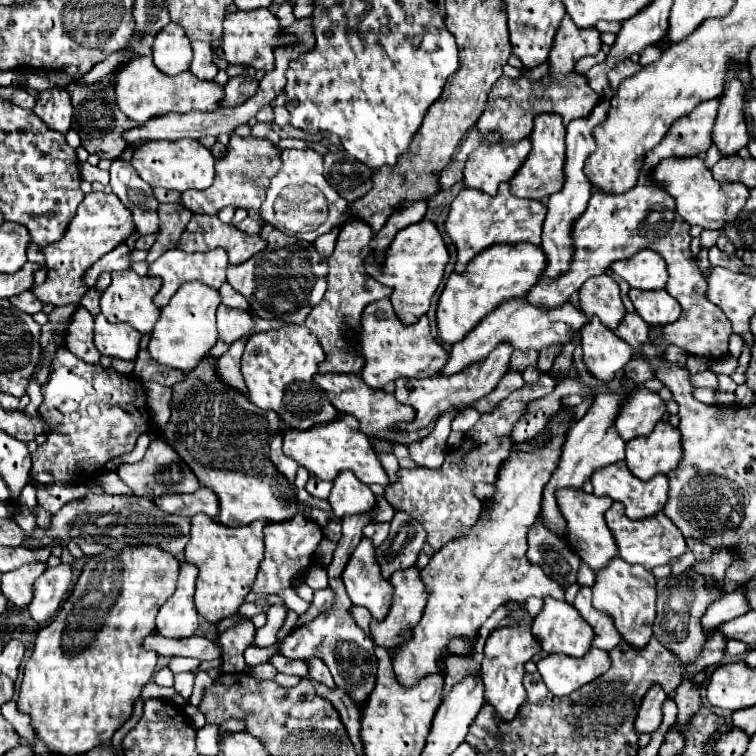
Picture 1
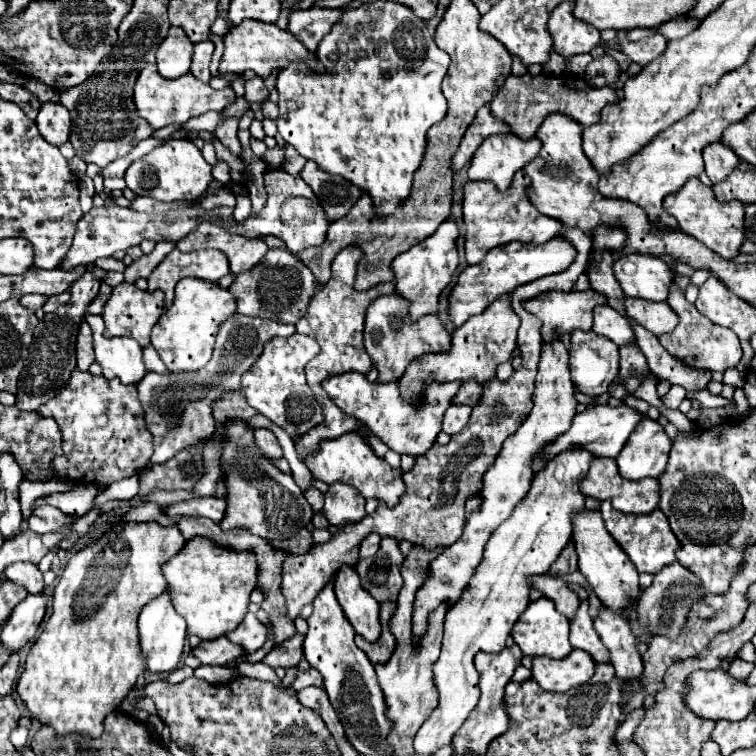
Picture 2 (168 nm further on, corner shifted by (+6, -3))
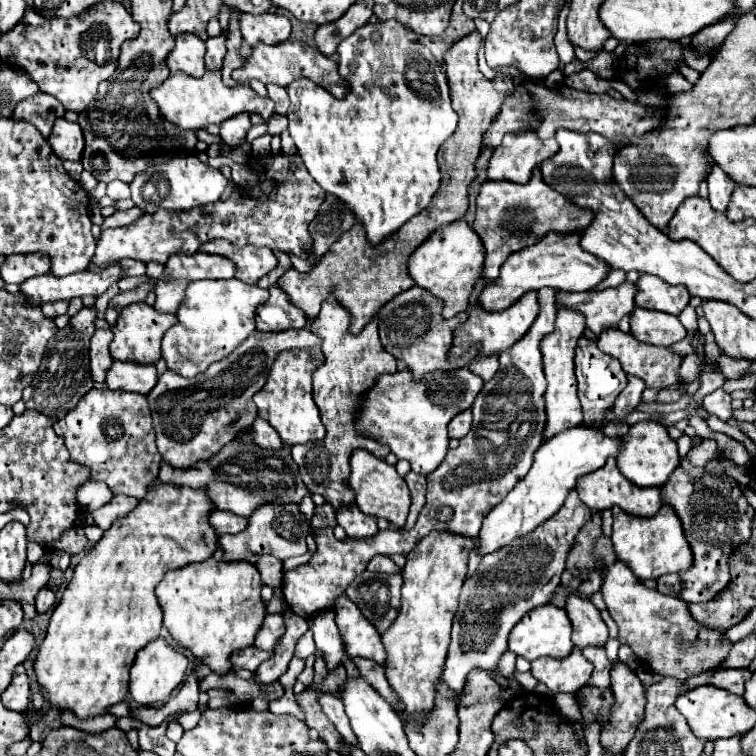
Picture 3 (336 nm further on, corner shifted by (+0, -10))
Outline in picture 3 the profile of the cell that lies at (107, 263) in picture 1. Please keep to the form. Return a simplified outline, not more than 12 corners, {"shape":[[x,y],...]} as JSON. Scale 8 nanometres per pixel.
{"shape":[[83,307],[51,339],[23,391],[27,409],[65,417],[93,389]]}

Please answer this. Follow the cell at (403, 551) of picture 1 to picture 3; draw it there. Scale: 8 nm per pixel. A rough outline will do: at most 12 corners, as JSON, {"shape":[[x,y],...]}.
{"shape":[[365,571],[345,597],[383,635],[399,613],[401,575]]}

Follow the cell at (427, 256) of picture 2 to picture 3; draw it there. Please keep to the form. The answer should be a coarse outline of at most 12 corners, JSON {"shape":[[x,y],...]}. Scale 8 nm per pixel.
{"shape":[[465,219],[433,231],[409,257],[415,285],[467,309],[485,249]]}

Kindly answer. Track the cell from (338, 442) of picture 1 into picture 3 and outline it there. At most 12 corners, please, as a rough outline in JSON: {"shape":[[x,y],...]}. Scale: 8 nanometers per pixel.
{"shape":[[351,455],[357,507],[403,527],[411,493],[393,465]]}

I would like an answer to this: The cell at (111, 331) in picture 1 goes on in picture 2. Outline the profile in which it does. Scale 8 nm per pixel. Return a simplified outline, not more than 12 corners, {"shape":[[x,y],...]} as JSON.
{"shape":[[85,316],[105,378],[137,384],[145,376],[133,338],[105,338],[103,318]]}

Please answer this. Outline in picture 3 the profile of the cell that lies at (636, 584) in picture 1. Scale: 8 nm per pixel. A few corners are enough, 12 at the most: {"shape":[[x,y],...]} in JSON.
{"shape":[[621,661],[601,731],[603,755],[625,751],[643,719],[645,687]]}

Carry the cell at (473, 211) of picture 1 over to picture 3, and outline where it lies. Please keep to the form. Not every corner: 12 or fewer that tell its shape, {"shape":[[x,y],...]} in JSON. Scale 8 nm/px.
{"shape":[[485,181],[473,229],[497,279],[511,253],[593,213],[549,187]]}

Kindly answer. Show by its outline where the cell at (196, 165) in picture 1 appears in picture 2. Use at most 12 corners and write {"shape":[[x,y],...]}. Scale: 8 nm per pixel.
{"shape":[[169,140],[125,172],[161,202],[197,200],[211,164],[191,140]]}

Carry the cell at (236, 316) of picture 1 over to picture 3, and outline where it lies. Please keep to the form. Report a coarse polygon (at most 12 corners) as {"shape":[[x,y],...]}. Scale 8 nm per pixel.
{"shape":[[311,329],[255,331],[147,395],[163,461],[187,469],[251,429],[253,395]]}

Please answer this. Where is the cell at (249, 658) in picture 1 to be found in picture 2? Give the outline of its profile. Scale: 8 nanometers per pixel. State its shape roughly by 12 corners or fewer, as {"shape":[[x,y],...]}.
{"shape":[[303,634],[273,646],[261,662],[271,668],[301,662]]}

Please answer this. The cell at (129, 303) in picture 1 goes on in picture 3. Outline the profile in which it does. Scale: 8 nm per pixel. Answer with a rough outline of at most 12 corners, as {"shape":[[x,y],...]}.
{"shape":[[147,303],[119,313],[111,355],[157,363],[175,315]]}

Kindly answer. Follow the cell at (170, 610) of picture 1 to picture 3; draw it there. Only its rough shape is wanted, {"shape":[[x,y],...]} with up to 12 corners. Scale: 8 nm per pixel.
{"shape":[[161,637],[139,651],[129,677],[137,705],[159,707],[187,673]]}

